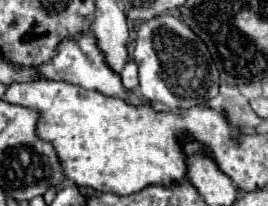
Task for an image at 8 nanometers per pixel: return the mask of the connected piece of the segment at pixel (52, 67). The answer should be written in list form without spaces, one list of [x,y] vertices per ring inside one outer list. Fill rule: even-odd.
[[[88,34],[88,36],[76,36],[76,40],[66,40],[64,44],[60,44],[56,56],[54,56],[48,64],[40,66],[40,70],[42,70],[44,78],[48,78],[48,80],[50,80],[50,78],[52,78],[52,80],[64,80],[64,82],[82,86],[82,88],[86,88],[86,90],[98,90],[98,92],[104,92],[104,94],[108,94],[108,96],[120,96],[120,98],[128,100],[130,104],[142,104],[142,102],[144,102],[144,100],[140,100],[140,98],[136,98],[136,96],[132,96],[132,94],[126,94],[124,86],[120,84],[120,76],[114,74],[114,72],[108,68],[108,64],[106,64],[106,60],[104,60],[102,52],[100,52],[98,46],[96,46],[94,36],[90,36],[90,34]]]

